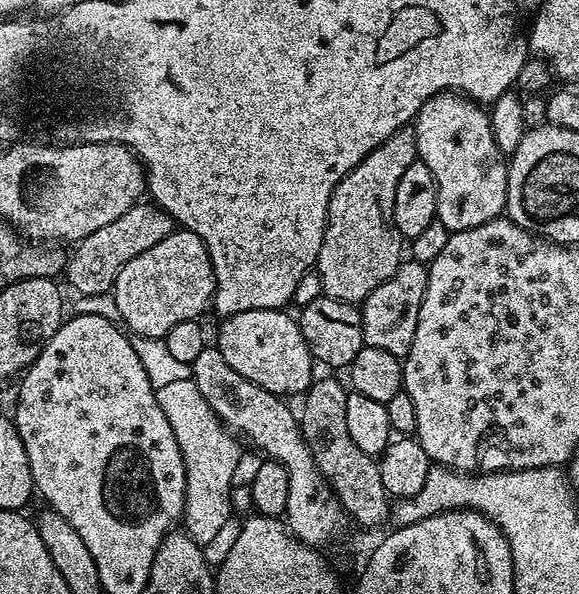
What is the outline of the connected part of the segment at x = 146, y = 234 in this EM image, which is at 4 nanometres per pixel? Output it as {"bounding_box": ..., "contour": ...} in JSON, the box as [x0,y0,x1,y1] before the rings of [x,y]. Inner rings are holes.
{"bounding_box":[63,204,175,295],"contour":[[[138,204],[127,208],[127,212],[119,216],[119,220],[111,220],[111,224],[99,228],[99,232],[91,232],[91,236],[82,238],[72,247],[73,254],[71,250],[63,271],[64,277],[69,277],[69,282],[78,290],[76,292],[78,295],[108,294],[112,291],[113,282],[119,276],[119,272],[123,272],[123,264],[127,264],[127,260],[135,260],[135,256],[147,252],[147,248],[153,247],[154,244],[159,244],[159,240],[173,233],[174,229],[175,223],[172,216],[164,214],[152,204]]]}

